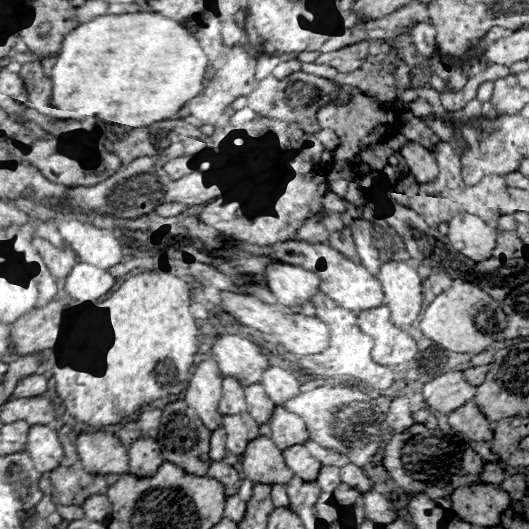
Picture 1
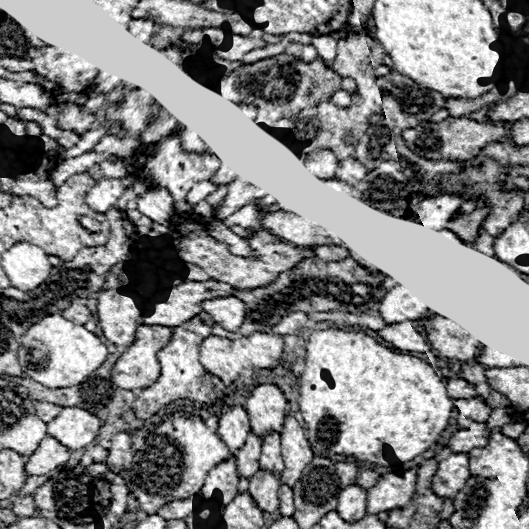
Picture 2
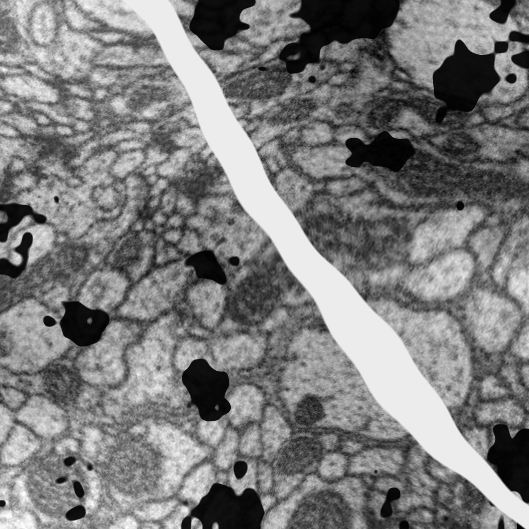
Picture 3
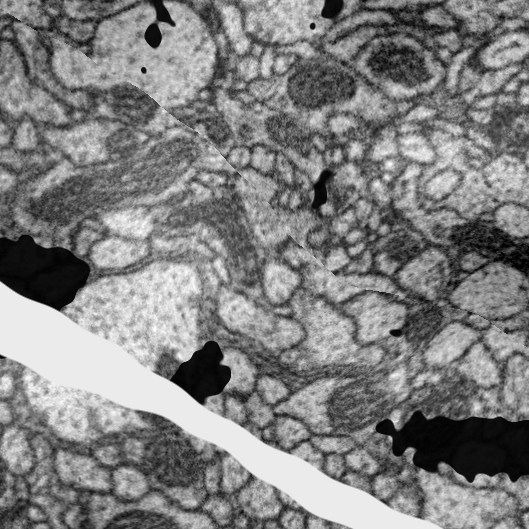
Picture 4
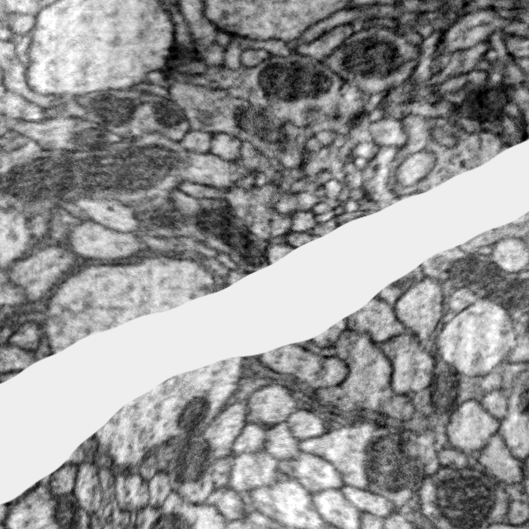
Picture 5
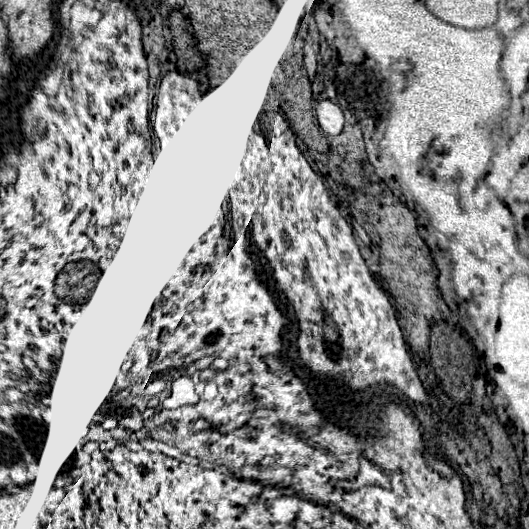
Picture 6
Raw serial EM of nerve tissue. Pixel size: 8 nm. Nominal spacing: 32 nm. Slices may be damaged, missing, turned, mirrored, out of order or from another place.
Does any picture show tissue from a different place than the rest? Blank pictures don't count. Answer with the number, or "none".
6

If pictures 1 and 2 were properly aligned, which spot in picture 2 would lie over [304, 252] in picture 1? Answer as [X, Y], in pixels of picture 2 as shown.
[209, 287]

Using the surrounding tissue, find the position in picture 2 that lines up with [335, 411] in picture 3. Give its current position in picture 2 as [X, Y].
[351, 434]

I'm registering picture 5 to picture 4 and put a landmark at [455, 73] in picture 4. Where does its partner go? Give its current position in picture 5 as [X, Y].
[426, 56]

